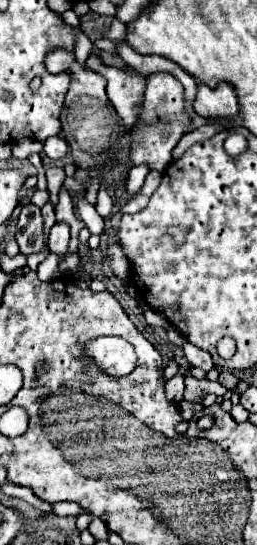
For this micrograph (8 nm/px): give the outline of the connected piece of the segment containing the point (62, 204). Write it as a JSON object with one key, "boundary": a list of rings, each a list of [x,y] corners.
{"boundary":[[[62,189],[59,193],[59,202],[55,206],[55,216],[57,222],[66,222],[70,225],[71,240],[69,244],[69,253],[79,252],[79,231],[85,227],[74,214],[74,203],[69,195],[69,191]]]}

